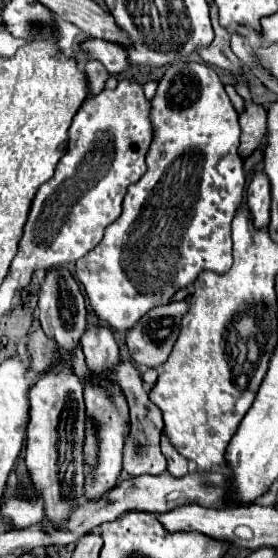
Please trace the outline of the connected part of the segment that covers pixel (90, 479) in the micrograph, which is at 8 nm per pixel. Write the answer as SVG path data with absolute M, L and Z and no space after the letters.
M87 385L87 389L83 391L85 397L85 407L87 413L99 423L97 429L97 437L99 437L99 465L95 469L89 469L89 473L85 473L85 497L87 499L95 499L101 497L103 493L107 493L109 489L113 489L117 485L117 477L121 473L121 459L123 459L123 443L125 443L125 433L127 433L127 401L121 395L119 389L115 389L115 385L107 385L107 389L97 389L93 385Z

